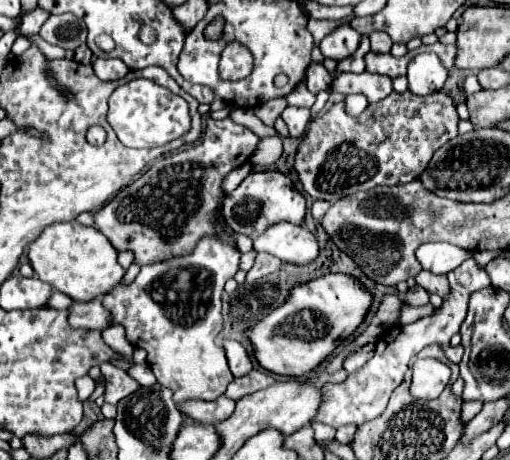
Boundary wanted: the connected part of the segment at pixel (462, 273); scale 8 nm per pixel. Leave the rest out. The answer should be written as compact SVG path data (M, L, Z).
M473 258L465 260L461 266L457 266L457 270L451 270L447 274L447 278L451 282L451 294L449 294L449 298L443 300L441 308L437 312L433 312L433 316L421 318L421 320L417 320L413 324L407 324L407 326L395 326L395 328L387 330L385 334L381 334L381 338L375 344L373 358L357 374L347 376L339 384L327 382L321 388L321 392L323 392L321 408L319 408L319 412L315 414L315 418L311 422L321 422L321 424L329 424L333 428L339 428L339 426L345 426L345 424L361 426L361 424L365 424L365 422L381 416L385 412L385 408L387 408L391 392L403 382L403 376L407 372L409 360L415 354L419 354L429 344L439 344L443 348L445 356L451 362L459 362L461 360L463 350L461 348L451 348L449 340L451 340L453 334L459 332L459 326L465 320L469 296L473 292L481 290L481 288L489 288L491 282L489 282L487 272L481 270L475 264Z

